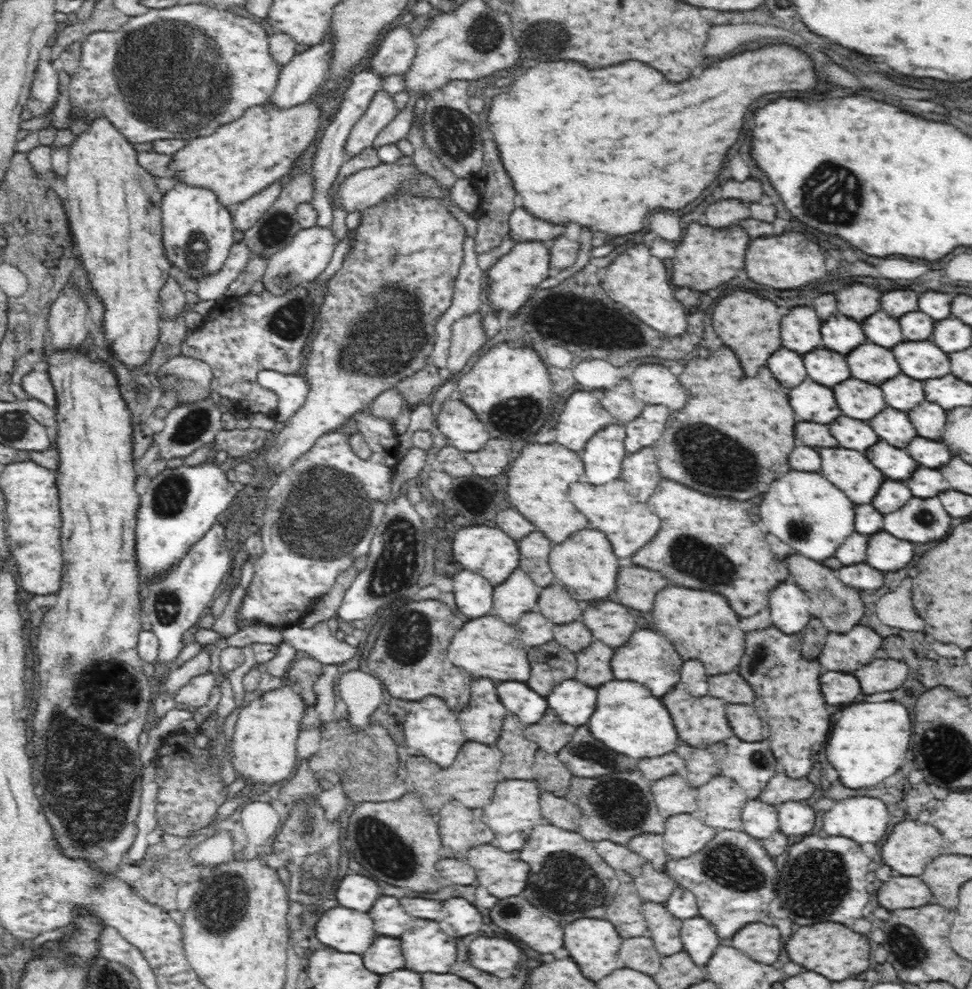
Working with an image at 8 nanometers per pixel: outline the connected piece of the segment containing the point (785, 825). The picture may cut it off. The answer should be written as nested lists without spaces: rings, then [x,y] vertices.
[[[786,800],[777,806],[779,830],[792,841],[803,838],[814,828],[814,809],[802,800]]]

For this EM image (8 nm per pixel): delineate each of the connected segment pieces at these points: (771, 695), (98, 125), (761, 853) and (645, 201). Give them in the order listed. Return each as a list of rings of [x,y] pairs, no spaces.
[[[774,625],[764,630],[752,630],[746,636],[746,652],[738,672],[750,682],[756,692],[756,712],[770,728],[771,752],[779,769],[791,780],[806,778],[814,766],[814,756],[822,750],[830,732],[830,712],[820,694],[818,664],[802,662],[801,640],[803,633],[792,636],[780,633]]]
[[[104,116],[96,118],[90,128],[86,132],[82,132],[75,136],[73,143],[69,146],[70,160],[68,172],[64,177],[68,192],[68,205],[70,206],[71,215],[69,220],[72,225],[72,232],[75,238],[77,252],[76,254],[84,261],[84,268],[87,272],[87,280],[90,281],[90,286],[94,289],[94,294],[98,295],[104,303],[104,322],[102,322],[102,331],[104,331],[103,345],[108,344],[114,357],[118,361],[122,361],[126,367],[135,369],[150,358],[151,352],[159,343],[159,321],[162,320],[162,310],[160,304],[160,290],[169,277],[169,272],[172,267],[168,256],[165,252],[164,243],[162,243],[162,217],[161,217],[161,200],[162,194],[158,191],[158,186],[154,181],[154,175],[145,169],[138,162],[138,154],[134,150],[134,146],[128,142],[128,139],[122,135],[108,119]]]
[[[718,829],[700,853],[688,858],[670,858],[664,872],[677,882],[679,888],[694,894],[699,915],[715,926],[722,943],[730,941],[746,924],[762,922],[768,916],[768,904],[776,896],[772,884],[780,882],[780,878],[776,878],[778,870],[774,858],[765,851],[761,841],[751,838],[743,830]]]
[[[764,46],[760,50],[752,50],[752,52],[742,52],[738,56],[726,58],[716,62],[714,66],[706,68],[706,74],[702,74],[702,78],[698,82],[690,82],[686,86],[674,88],[670,84],[664,82],[662,74],[658,74],[656,70],[650,70],[646,64],[642,62],[624,62],[624,64],[616,64],[610,68],[602,68],[596,72],[588,72],[586,68],[582,68],[578,62],[544,62],[544,60],[536,62],[535,66],[522,73],[514,80],[514,84],[506,88],[506,92],[501,91],[494,96],[490,112],[488,112],[488,136],[498,146],[500,160],[512,178],[513,187],[516,188],[518,194],[522,198],[524,209],[536,220],[547,222],[552,225],[568,225],[568,222],[576,222],[582,228],[588,230],[596,230],[596,232],[604,232],[608,234],[608,238],[614,236],[626,236],[632,232],[638,232],[644,228],[644,218],[654,212],[656,208],[670,208],[670,210],[678,210],[684,208],[686,204],[690,204],[692,200],[696,200],[700,196],[700,192],[718,176],[718,172],[722,170],[724,158],[726,158],[726,150],[738,140],[740,130],[742,130],[742,122],[744,122],[744,114],[750,106],[752,100],[756,100],[762,94],[768,92],[784,92],[784,90],[812,90],[816,84],[816,76],[812,70],[812,62],[806,58],[806,54],[802,54],[800,50],[794,50],[790,46]]]

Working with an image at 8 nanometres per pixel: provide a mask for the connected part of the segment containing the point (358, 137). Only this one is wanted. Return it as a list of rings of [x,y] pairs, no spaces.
[[[382,89],[378,90],[366,113],[350,131],[344,147],[345,156],[354,158],[368,146],[372,146],[376,135],[388,126],[397,114],[393,97]]]

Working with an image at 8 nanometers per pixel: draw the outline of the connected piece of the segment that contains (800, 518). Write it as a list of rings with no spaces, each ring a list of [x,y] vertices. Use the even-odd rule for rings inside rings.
[[[796,470],[788,472],[786,476],[782,476],[780,480],[774,480],[770,484],[770,490],[764,494],[764,498],[760,502],[760,520],[768,528],[768,532],[778,536],[782,542],[792,546],[796,552],[800,552],[806,558],[816,560],[816,562],[832,558],[836,554],[836,550],[842,546],[842,542],[854,533],[855,516],[856,504],[848,500],[846,494],[842,494],[842,490],[838,490],[834,484],[830,484],[824,476],[820,476],[816,472],[796,472]]]

